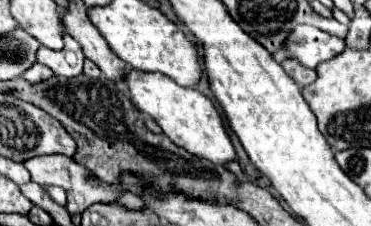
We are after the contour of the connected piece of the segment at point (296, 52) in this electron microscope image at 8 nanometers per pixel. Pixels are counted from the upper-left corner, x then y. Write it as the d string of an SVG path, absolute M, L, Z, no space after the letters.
M300 25L292 31L288 43L284 45L284 53L288 57L298 59L306 67L316 67L322 61L328 61L346 49L344 39L336 35L328 35L318 27Z

